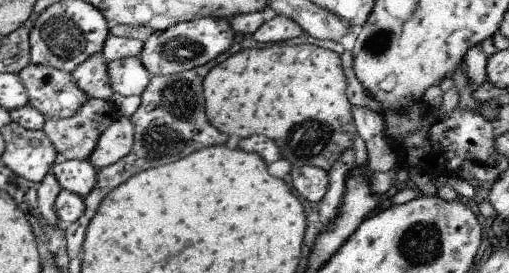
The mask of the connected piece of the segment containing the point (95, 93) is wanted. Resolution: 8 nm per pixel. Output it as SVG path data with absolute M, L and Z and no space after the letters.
M100 53L78 64L71 74L74 84L89 98L107 101L113 94L106 72L106 60Z

